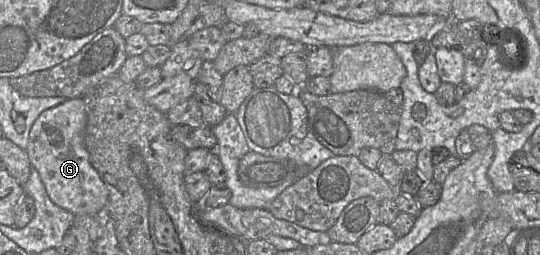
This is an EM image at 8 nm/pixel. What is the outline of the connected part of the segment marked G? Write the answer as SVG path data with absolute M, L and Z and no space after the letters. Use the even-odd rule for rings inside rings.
M87 96L66 99L38 116L27 147L30 163L38 171L51 201L75 216L103 214L108 201L108 190L92 166L85 146L87 120Z

